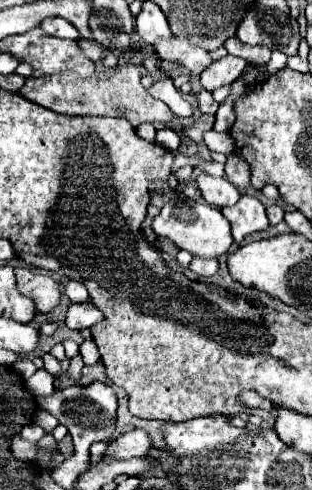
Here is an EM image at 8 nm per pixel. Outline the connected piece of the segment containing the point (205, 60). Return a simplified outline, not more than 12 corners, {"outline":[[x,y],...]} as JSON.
{"outline":[[187,39],[161,41],[161,59],[185,65],[193,75],[213,63],[205,49]]}

